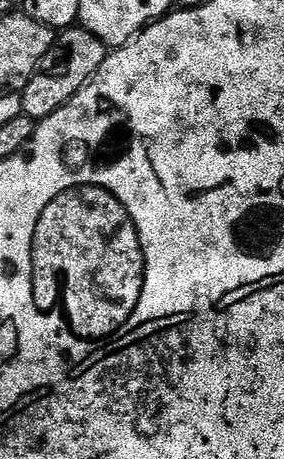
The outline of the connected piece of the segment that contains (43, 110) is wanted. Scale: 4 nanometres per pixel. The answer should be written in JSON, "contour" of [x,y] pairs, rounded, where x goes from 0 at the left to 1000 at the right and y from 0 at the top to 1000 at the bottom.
{"contour":[[[285,61],[222,65],[194,81],[173,113],[141,131],[134,153],[74,196],[77,246],[144,261],[183,253],[215,231],[232,231],[268,200],[292,196],[331,172],[352,139],[366,139],[380,105],[324,70]]]}

